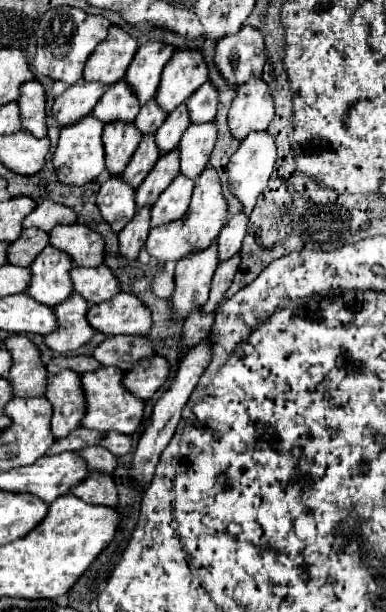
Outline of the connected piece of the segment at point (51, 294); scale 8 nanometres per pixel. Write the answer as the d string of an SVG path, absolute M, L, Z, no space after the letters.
M47 245L31 263L27 295L49 307L65 301L73 293L73 285L69 281L71 267L73 261L69 261L65 253Z

